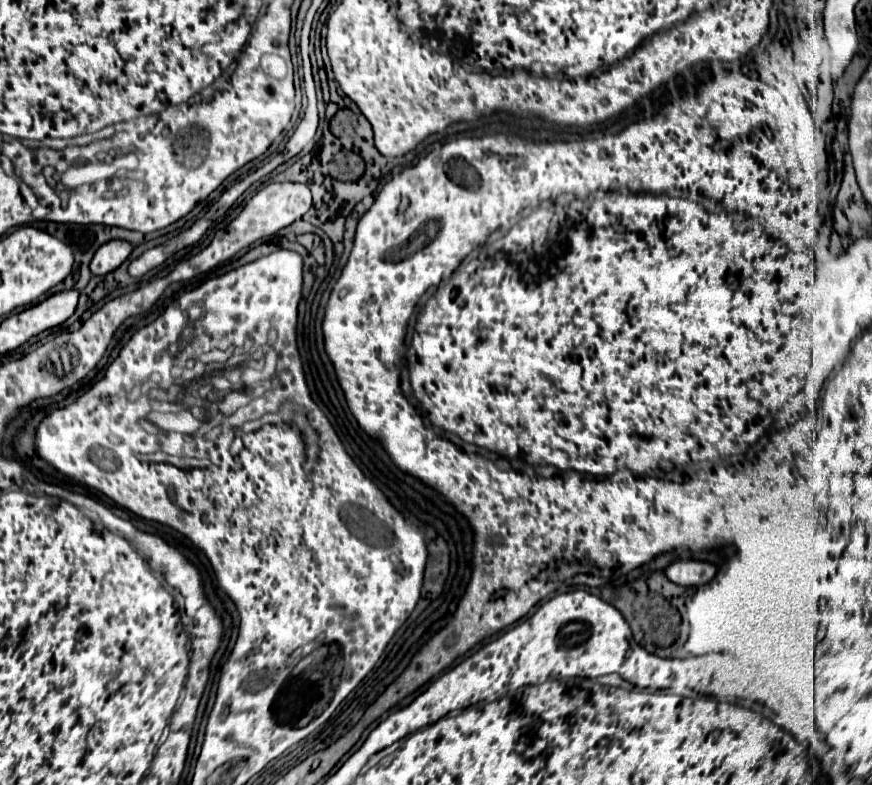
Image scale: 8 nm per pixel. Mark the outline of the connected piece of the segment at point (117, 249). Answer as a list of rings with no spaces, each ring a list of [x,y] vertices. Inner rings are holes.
[[[109,240],[107,244],[103,244],[93,260],[91,260],[91,274],[95,276],[105,276],[109,272],[113,272],[115,268],[119,268],[127,256],[131,254],[131,244],[123,242],[123,240]]]

